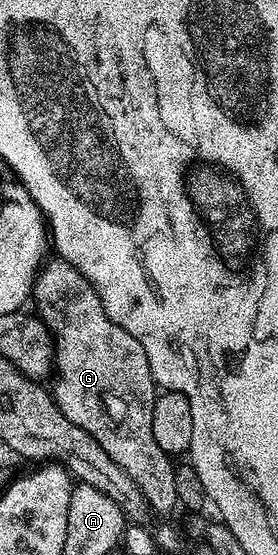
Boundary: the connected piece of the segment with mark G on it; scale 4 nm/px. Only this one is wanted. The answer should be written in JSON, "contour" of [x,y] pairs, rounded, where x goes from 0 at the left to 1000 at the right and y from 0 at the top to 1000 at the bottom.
{"contour":[[[212,465],[176,467],[129,492],[129,506],[115,510],[112,546],[129,546],[126,568],[155,577],[183,600],[198,622],[194,683],[180,692],[187,717],[209,739],[266,760],[266,768],[295,768],[349,793],[353,804],[482,861],[482,876],[525,897],[550,924],[604,923],[637,914],[633,885],[626,883],[626,854],[637,838],[622,823],[601,822],[554,796],[554,760],[568,755],[561,742],[561,706],[568,694],[547,677],[540,652],[525,631],[511,631],[511,616],[482,609],[482,602],[453,602],[424,580],[410,580],[374,562],[367,544],[331,512],[252,472]]]}

